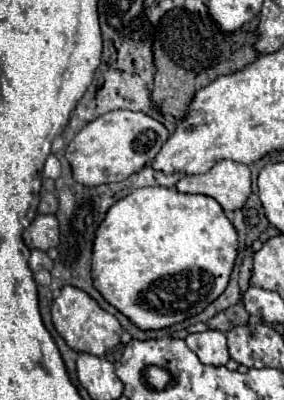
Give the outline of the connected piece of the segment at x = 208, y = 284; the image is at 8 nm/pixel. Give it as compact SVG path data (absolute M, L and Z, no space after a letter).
M138 188L116 202L96 232L92 280L98 292L142 330L158 330L182 322L212 304L228 286L238 256L238 234L222 206L202 194L182 194L176 188Z

